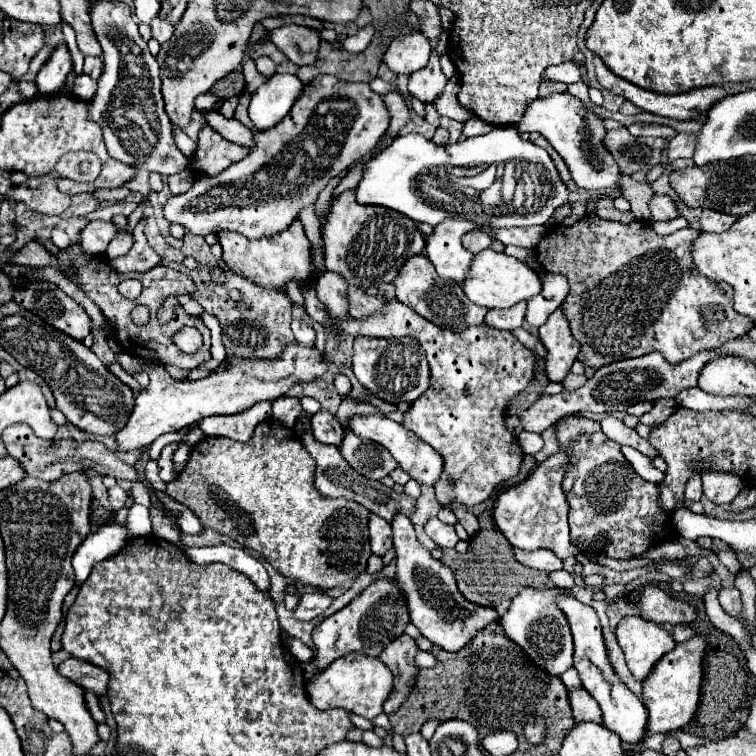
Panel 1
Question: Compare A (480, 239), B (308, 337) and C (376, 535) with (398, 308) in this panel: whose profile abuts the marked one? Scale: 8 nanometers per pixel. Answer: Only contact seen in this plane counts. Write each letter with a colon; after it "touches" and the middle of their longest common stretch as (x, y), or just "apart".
A: apart
B: apart
C: apart

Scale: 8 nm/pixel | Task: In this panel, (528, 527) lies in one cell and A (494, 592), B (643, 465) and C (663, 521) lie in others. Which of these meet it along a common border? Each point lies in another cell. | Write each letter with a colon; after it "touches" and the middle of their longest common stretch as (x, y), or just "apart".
A: touches (502, 532)
B: apart
C: touches (567, 501)

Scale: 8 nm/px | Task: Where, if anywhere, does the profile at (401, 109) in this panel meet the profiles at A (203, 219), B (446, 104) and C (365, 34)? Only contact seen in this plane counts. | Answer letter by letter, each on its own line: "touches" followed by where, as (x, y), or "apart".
A: touches (388, 122)
B: apart
C: apart

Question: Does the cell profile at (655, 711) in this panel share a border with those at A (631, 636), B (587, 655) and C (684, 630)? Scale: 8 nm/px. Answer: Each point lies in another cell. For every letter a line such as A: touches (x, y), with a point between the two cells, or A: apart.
A: touches (658, 660)
B: touches (646, 718)
C: touches (686, 639)

